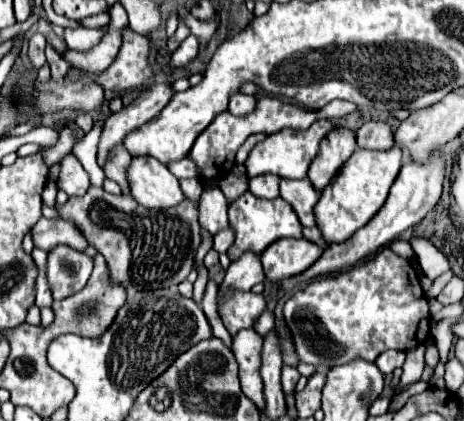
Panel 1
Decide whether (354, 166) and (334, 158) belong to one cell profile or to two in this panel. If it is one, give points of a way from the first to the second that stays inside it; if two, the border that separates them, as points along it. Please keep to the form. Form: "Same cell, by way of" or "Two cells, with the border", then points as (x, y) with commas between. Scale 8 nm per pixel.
Two cells, with the border (321, 191), (336, 177), (342, 164), (359, 147)

